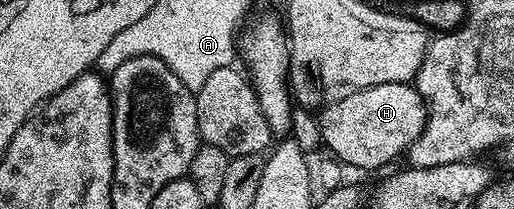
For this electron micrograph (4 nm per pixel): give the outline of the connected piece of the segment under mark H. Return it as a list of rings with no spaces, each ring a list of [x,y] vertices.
[[[408,82],[376,84],[363,90],[350,90],[343,98],[330,102],[317,115],[322,145],[330,154],[347,167],[355,166],[358,170],[378,170],[398,157],[405,155],[410,146],[424,132],[426,127],[426,101],[420,96],[417,85]]]

